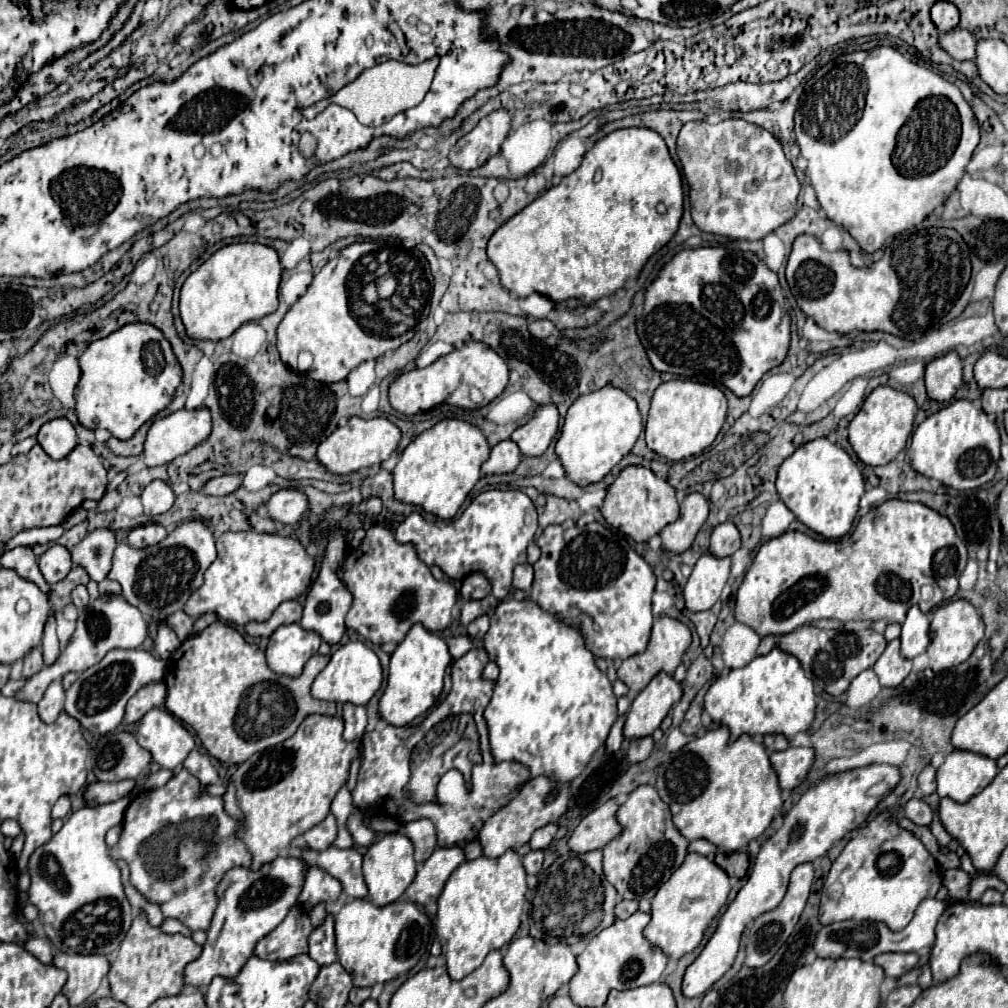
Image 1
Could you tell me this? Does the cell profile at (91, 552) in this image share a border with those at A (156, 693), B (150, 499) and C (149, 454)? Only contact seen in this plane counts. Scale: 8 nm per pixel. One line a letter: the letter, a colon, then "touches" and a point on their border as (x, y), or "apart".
A: apart
B: apart
C: apart

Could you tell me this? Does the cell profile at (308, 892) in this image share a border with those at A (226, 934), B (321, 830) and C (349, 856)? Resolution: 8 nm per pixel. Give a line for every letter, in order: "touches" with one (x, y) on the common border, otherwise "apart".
A: touches (302, 886)
B: apart
C: touches (329, 874)

